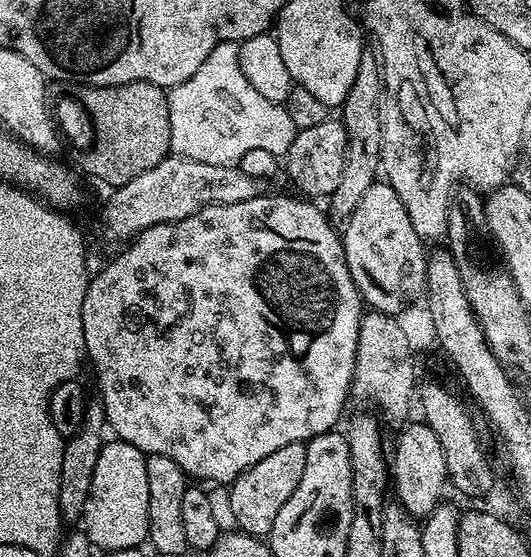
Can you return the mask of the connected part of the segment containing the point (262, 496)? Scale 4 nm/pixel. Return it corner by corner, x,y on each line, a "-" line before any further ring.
291,443
282,445
282,449
270,453
270,457
262,457
258,465
250,465
250,469
246,469
237,479
233,479
228,487
228,496
236,527
245,535
267,537
274,525
274,517
278,517
278,509
282,509
290,493
298,489
298,481
302,481
302,473
305,469
305,444

